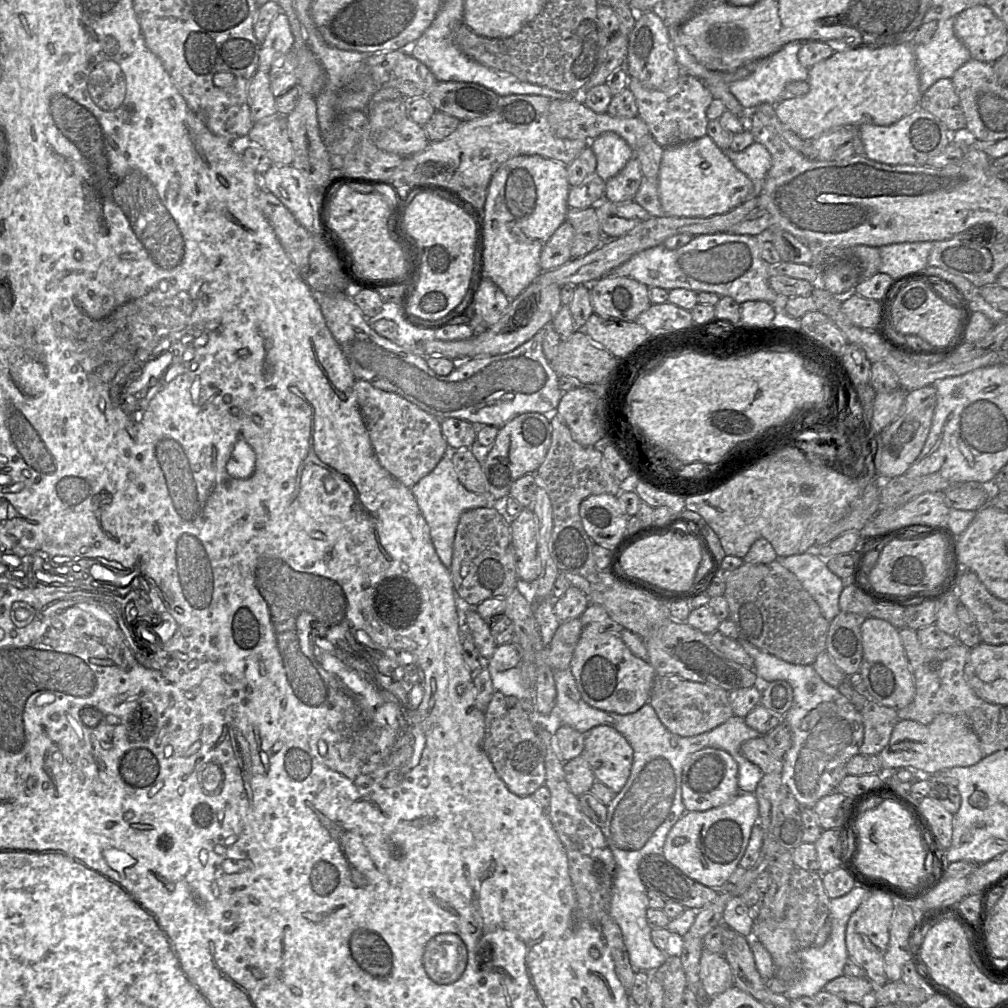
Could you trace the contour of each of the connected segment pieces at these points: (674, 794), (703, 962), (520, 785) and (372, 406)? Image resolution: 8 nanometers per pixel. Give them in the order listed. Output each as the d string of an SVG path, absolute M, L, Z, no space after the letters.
M570 669L553 671L553 676L557 696L556 704L551 714L557 716L562 725L570 726L582 734L587 734L591 729L599 725L608 725L621 733L633 748L634 756L630 776L623 789L617 793L613 800L607 805L607 819L601 829L616 862L616 874L609 914L621 929L634 973L636 974L638 971L654 972L662 966L667 956L663 951L659 950L651 940L652 929L649 927L646 918L646 913L649 908L647 889L639 878L639 863L647 855L663 854L663 847L670 829L687 811L682 799L681 780L682 770L688 756L696 749L715 747L725 750L733 758L736 758L737 753L742 758L742 754L740 753L742 743L749 739L759 737L761 734L745 723L745 717L733 715L721 725L707 732L693 737L682 737L670 732L663 725L656 711L649 703L643 705L638 711L627 715L606 712L593 708L582 699Z
M703 949L699 962L699 978L709 998L734 986L732 970L721 954Z
M495 691L485 711L484 723L483 748L498 776L515 795L532 796L546 779L546 752L534 726L534 712L524 710L516 697Z
M362 379L356 380L355 393L380 465L411 489L447 453L448 443L441 431L441 421L398 394L373 387Z

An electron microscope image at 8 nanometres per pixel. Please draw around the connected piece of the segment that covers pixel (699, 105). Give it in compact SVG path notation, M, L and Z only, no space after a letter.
M683 73L668 88L651 90L645 88L638 79L628 77L628 88L635 96L637 116L646 123L654 140L663 148L689 142L706 135L709 122L706 111L714 97L700 79Z

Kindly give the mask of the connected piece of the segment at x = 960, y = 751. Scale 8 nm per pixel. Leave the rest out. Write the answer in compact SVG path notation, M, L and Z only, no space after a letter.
M939 714L928 724L899 719L889 743L879 754L882 771L895 773L904 767L914 767L928 774L953 767L972 766L983 757L980 740L971 729L968 719L953 714Z

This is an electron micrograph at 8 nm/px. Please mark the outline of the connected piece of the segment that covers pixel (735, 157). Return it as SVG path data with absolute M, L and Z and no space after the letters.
M754 141L750 146L740 152L729 148L723 150L733 164L753 182L753 194L759 195L767 172L771 166L771 154L761 143Z

